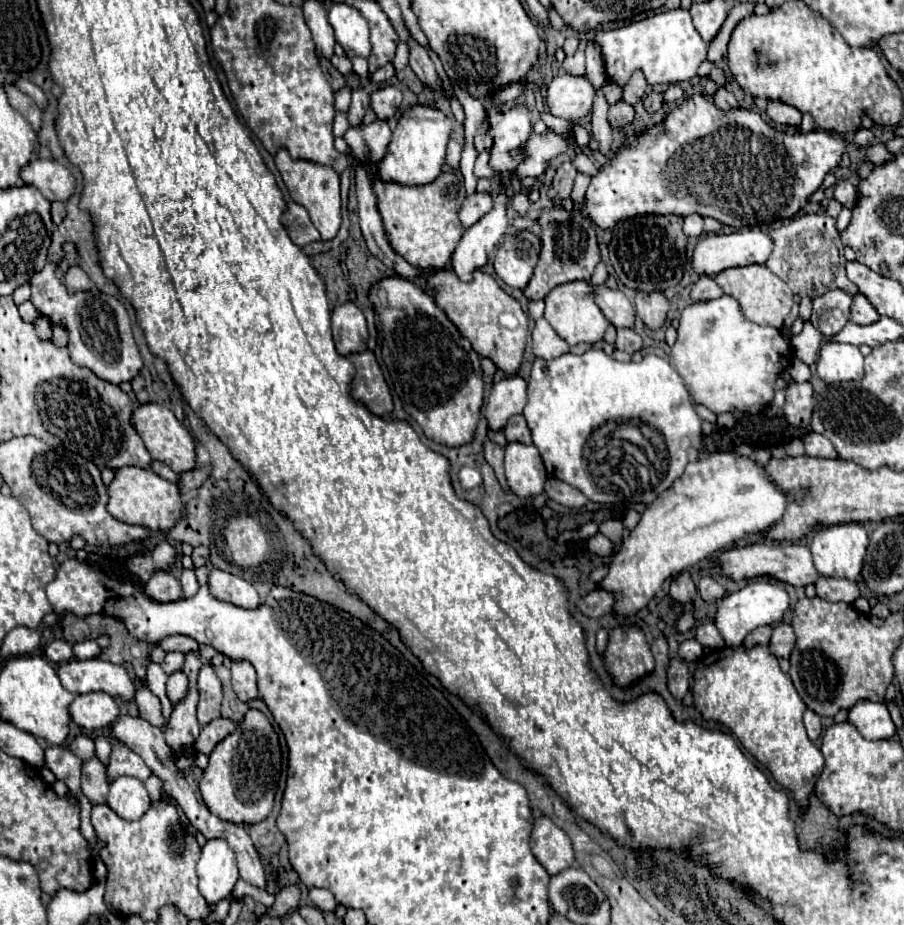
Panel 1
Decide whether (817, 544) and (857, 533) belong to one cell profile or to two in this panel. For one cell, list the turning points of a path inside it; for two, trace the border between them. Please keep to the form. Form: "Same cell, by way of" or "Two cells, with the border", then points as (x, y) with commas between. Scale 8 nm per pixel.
Same cell, by way of (817, 542)

